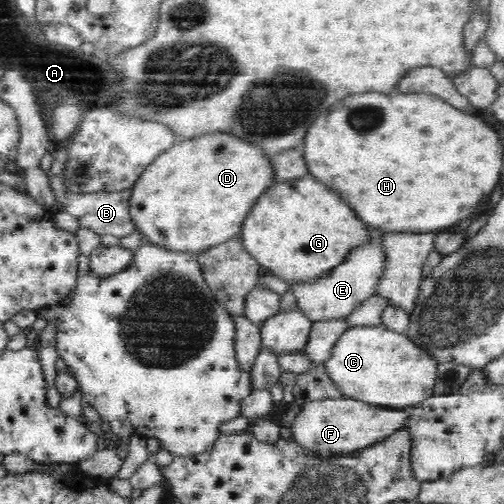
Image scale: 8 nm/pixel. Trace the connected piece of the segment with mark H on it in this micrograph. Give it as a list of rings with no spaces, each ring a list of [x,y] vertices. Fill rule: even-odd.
[[[423,91],[412,92],[412,94],[410,92],[406,92],[406,94],[400,94],[400,92],[396,92],[396,94],[364,92],[364,94],[352,94],[350,98],[336,102],[328,110],[328,114],[318,116],[314,120],[314,126],[310,126],[308,136],[306,136],[306,150],[304,150],[303,155],[308,172],[312,172],[320,182],[324,182],[334,192],[338,192],[352,206],[352,210],[356,210],[356,214],[364,222],[368,222],[372,228],[378,228],[378,230],[382,230],[382,233],[438,234],[439,232],[452,231],[450,226],[456,226],[458,222],[470,218],[472,214],[478,216],[476,210],[480,210],[484,206],[484,202],[489,200],[490,194],[496,190],[496,186],[500,182],[503,173],[502,148],[498,132],[494,132],[480,118],[464,114],[462,110],[456,110],[454,106],[444,102],[442,97],[438,95],[426,94]]]

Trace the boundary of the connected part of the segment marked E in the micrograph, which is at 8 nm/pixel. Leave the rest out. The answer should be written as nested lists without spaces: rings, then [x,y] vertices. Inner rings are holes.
[[[374,232],[371,244],[362,249],[353,250],[345,262],[334,268],[326,277],[310,282],[289,284],[292,296],[296,298],[296,308],[314,322],[328,322],[347,317],[368,297],[373,296],[375,284],[382,274],[383,251],[380,236]]]

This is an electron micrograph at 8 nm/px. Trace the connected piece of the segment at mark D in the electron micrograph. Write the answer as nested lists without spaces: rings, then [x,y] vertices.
[[[214,131],[211,133],[201,134],[191,139],[182,138],[175,143],[174,146],[167,148],[162,154],[159,154],[152,164],[146,167],[146,170],[138,177],[135,184],[130,188],[132,196],[130,198],[130,215],[133,224],[136,226],[136,230],[140,232],[144,241],[148,243],[154,243],[158,246],[165,247],[170,250],[188,251],[197,253],[201,250],[206,250],[230,240],[240,235],[242,228],[242,222],[246,220],[248,212],[252,210],[252,206],[256,204],[256,200],[274,184],[276,180],[276,174],[274,174],[274,163],[272,162],[272,156],[264,154],[264,150],[258,146],[258,144],[252,144],[244,138],[238,138],[238,136],[232,136],[232,134],[224,134],[224,132]]]

